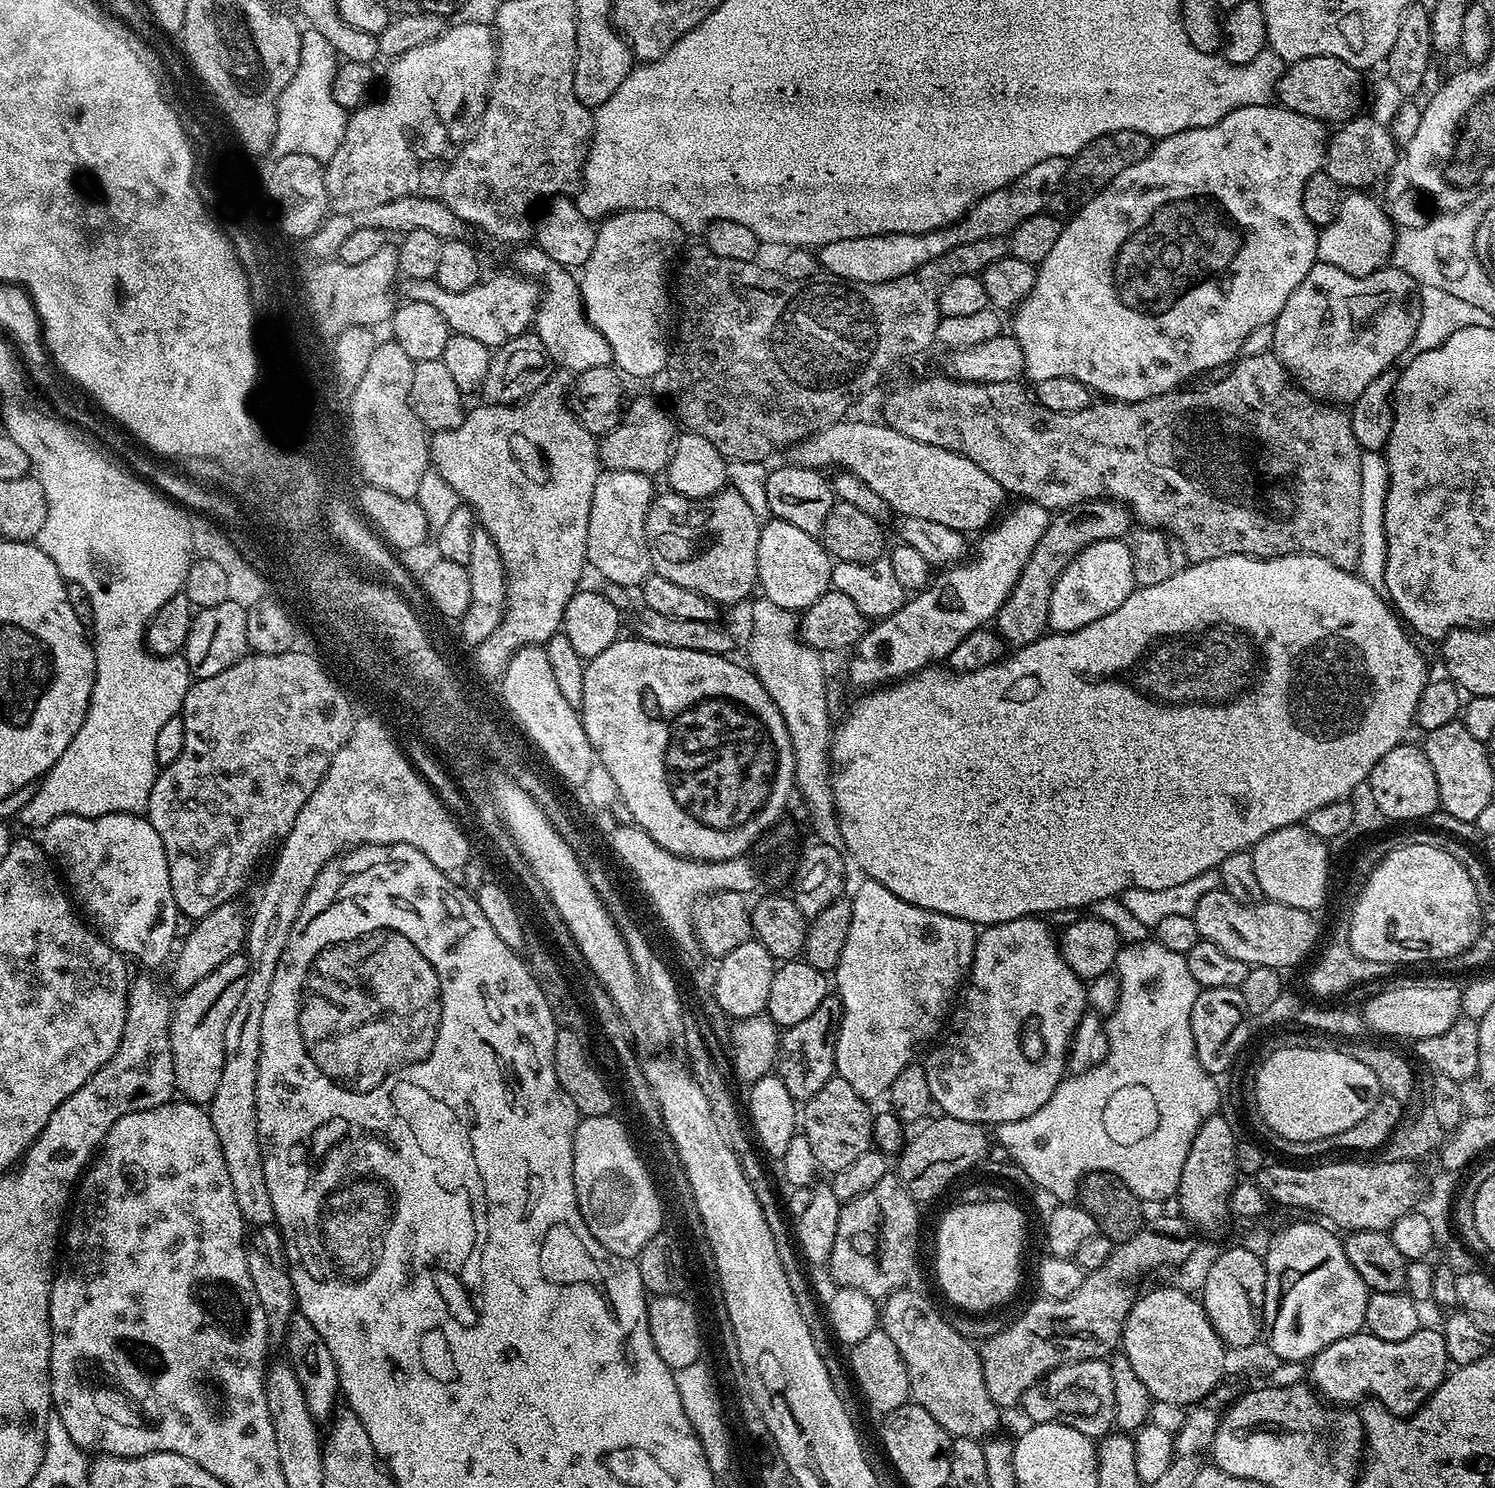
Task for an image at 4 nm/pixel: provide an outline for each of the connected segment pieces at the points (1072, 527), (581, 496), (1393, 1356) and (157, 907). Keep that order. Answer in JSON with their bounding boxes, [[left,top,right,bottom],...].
[[995,498,1134,649],[430,374,602,679],[1310,1326,1450,1416],[42,812,178,970]]

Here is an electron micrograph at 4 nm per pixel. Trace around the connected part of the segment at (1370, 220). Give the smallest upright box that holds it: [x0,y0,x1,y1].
[1316,190,1396,277]

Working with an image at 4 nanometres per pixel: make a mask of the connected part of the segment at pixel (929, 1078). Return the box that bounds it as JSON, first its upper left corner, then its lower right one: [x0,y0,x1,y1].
[923,916,1089,1126]

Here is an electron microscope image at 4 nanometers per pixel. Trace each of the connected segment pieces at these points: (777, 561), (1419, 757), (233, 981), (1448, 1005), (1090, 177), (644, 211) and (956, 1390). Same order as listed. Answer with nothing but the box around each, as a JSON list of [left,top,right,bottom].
[[758,519,833,610],[1367,742,1440,821],[170,954,248,1105],[1362,980,1461,1042],[1050,130,1153,218],[578,206,685,380],[878,1291,1002,1441]]

